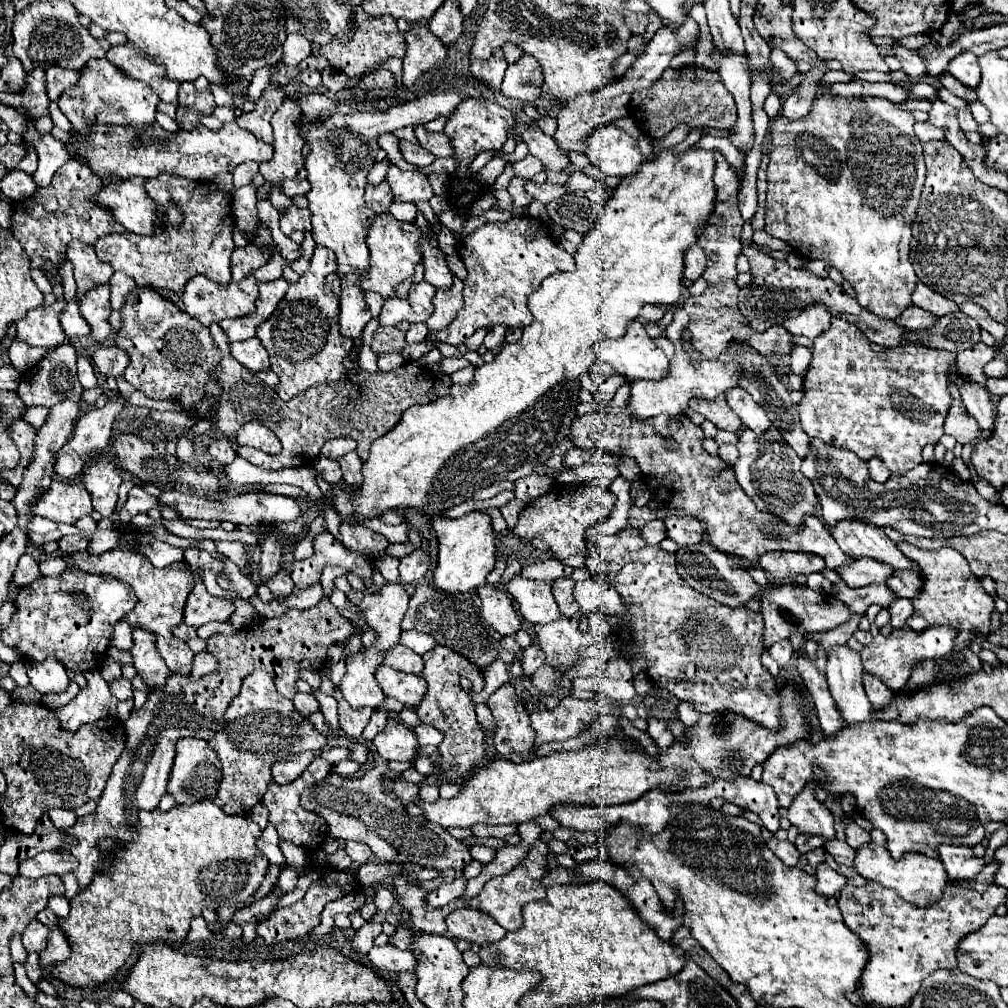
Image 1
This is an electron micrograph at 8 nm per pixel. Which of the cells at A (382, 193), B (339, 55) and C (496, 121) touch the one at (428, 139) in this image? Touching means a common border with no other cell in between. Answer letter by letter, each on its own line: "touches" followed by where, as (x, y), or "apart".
A: apart
B: apart
C: touches (451, 142)

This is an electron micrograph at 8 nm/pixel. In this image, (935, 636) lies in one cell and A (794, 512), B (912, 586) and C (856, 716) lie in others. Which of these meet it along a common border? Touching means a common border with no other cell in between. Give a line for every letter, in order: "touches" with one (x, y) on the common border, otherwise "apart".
A: apart
B: apart
C: touches (860, 662)

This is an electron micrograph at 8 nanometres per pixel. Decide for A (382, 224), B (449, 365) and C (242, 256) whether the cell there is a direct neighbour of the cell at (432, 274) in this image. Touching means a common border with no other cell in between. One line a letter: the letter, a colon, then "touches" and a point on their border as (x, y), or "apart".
A: touches (421, 249)
B: apart
C: apart

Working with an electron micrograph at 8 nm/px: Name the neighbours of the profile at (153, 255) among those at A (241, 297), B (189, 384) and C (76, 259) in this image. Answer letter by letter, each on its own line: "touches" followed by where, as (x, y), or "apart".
A: touches (205, 276)
B: touches (147, 286)
C: touches (102, 260)

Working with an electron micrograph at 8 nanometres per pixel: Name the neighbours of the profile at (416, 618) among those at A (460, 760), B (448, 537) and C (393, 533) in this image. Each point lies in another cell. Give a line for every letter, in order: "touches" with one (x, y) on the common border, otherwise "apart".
A: touches (460, 654)
B: touches (448, 592)
C: apart

